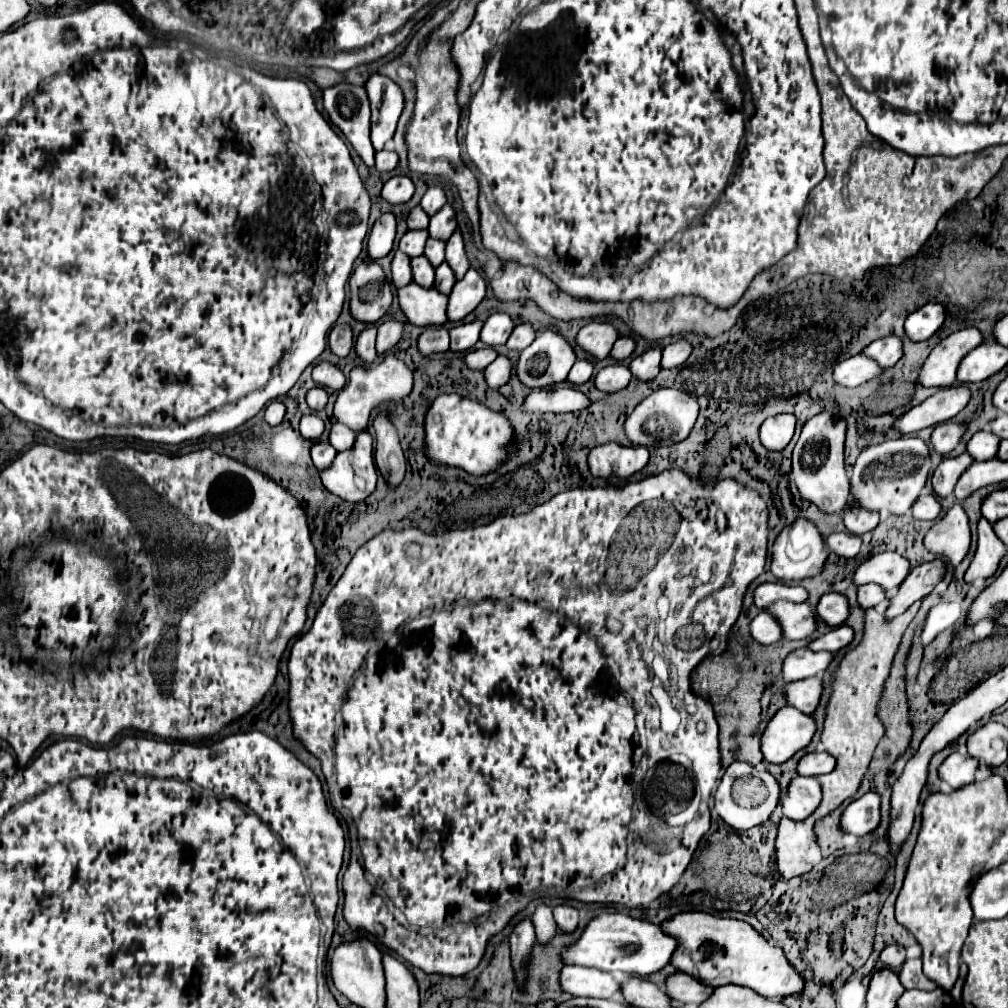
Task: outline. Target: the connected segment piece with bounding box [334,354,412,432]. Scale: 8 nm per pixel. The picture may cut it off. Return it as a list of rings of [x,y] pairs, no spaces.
[[[384,354],[378,362],[372,362],[372,366],[360,364],[350,370],[350,376],[344,388],[338,392],[338,398],[334,404],[334,416],[338,422],[350,426],[354,432],[362,432],[370,420],[370,412],[380,402],[386,402],[386,400],[400,402],[410,394],[410,390],[412,390],[412,372],[394,354]]]

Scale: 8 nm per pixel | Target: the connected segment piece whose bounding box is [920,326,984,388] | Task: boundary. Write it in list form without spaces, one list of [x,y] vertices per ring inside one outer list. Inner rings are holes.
[[[974,326],[962,328],[944,338],[940,344],[934,346],[926,364],[920,368],[920,384],[928,388],[952,386],[956,382],[956,370],[964,354],[980,344],[984,344],[984,334]]]

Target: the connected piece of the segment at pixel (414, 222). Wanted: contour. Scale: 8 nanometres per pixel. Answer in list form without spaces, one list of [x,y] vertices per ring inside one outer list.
[[[416,206],[410,216],[408,216],[408,228],[416,230],[416,228],[428,228],[428,222],[430,222],[430,216],[420,208]]]

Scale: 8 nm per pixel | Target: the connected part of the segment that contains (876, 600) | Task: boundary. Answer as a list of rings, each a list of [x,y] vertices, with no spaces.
[[[864,584],[858,588],[858,602],[862,608],[868,608],[868,606],[876,606],[880,604],[882,600],[886,600],[886,592],[882,586],[876,586],[876,584]]]

